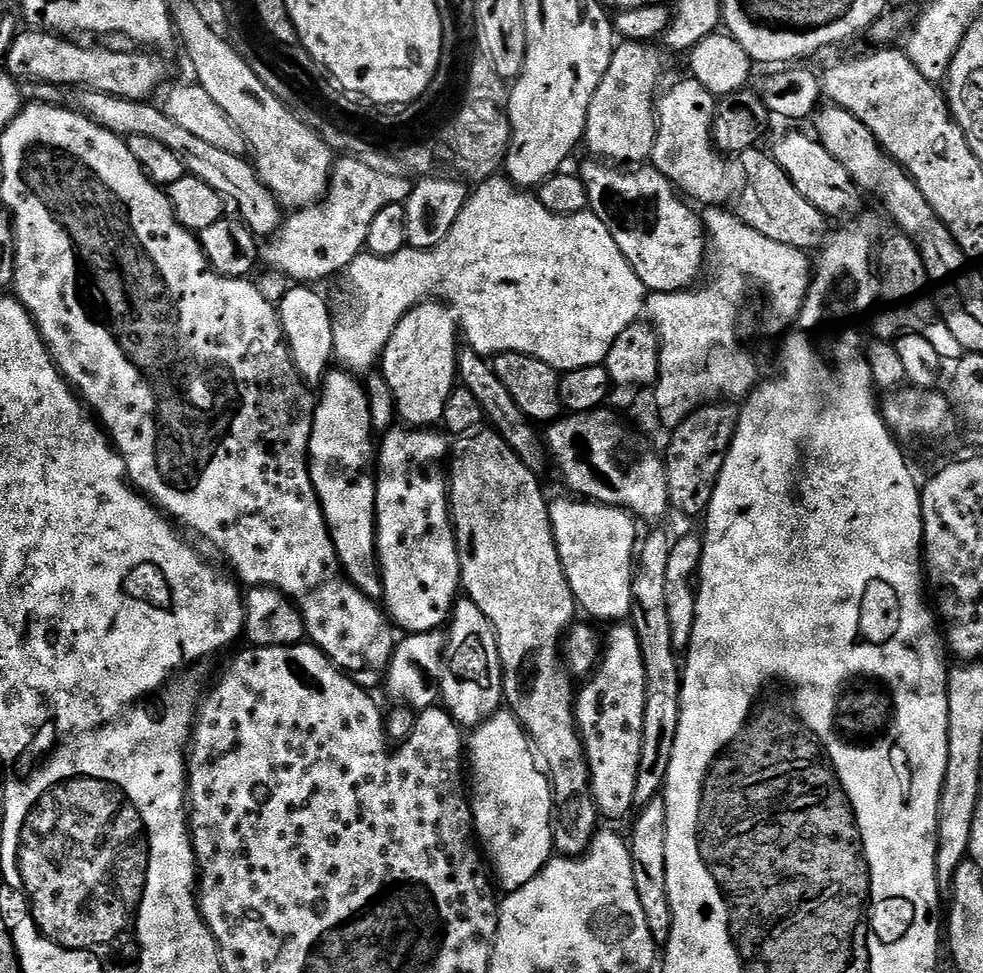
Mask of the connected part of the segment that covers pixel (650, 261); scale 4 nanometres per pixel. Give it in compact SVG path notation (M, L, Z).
M588 158L578 175L588 191L588 208L606 222L618 250L626 254L626 262L649 293L682 292L695 285L692 283L699 278L704 260L706 264L704 228L683 204L681 193L659 170L651 166L621 170L611 162Z

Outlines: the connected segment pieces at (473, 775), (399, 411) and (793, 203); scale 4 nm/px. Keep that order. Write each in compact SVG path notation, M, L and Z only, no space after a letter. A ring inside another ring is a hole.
M501 710L467 737L470 799L479 847L505 893L518 890L554 855L554 793L520 720Z
M425 302L404 315L402 322L390 334L390 342L384 348L382 357L382 373L395 400L395 415L405 425L413 427L427 427L439 425L446 410L446 401L458 384L456 358L458 355L458 321L456 313L443 302Z
M757 146L739 153L740 168L744 171L744 189L741 192L739 189L734 200L736 217L746 222L750 230L758 230L758 234L766 234L766 238L782 242L782 246L819 249L825 243L824 231L827 230L829 221L818 210L818 206L806 202L806 198L798 194L798 186L790 182L786 170L782 170L776 159L762 149L763 147Z

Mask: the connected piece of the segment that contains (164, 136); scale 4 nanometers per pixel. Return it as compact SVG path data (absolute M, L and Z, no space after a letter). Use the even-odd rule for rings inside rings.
M85 88L79 93L75 107L90 117L98 126L110 130L121 138L129 136L145 136L154 138L154 142L162 142L162 146L170 146L174 154L184 164L185 173L197 176L206 182L225 201L236 203L239 219L257 238L271 238L282 223L282 206L274 198L274 194L260 180L253 161L238 154L226 154L226 150L218 150L218 146L210 146L210 142L202 142L202 138L182 130L174 118L165 114L163 108L148 100L131 100L118 98L114 94L102 94L92 88Z

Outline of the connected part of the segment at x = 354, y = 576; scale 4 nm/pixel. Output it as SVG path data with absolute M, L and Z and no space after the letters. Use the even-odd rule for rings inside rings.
M344 368L329 369L321 381L311 426L311 440L308 447L308 469L311 484L318 494L319 504L331 530L331 538L344 573L360 592L376 598L383 593L380 578L379 560L376 554L376 469L378 458L376 442L371 422L368 397L365 385L355 374Z

